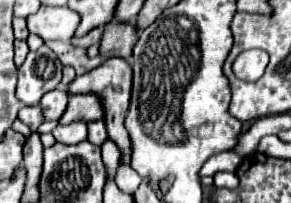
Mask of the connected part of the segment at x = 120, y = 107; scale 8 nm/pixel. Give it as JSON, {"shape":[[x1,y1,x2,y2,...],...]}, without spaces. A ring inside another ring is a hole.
{"shape":[[108,58,104,60,98,68,76,76,76,80,70,84,70,92,72,94,86,94,86,92,96,92,102,98,104,104,104,112,106,112,106,128,108,128,108,136,110,140,118,146,120,150,120,160,130,166,130,134,126,132,124,126,124,118,128,112,128,104,130,104,130,90,132,90,132,68,124,58]]}

